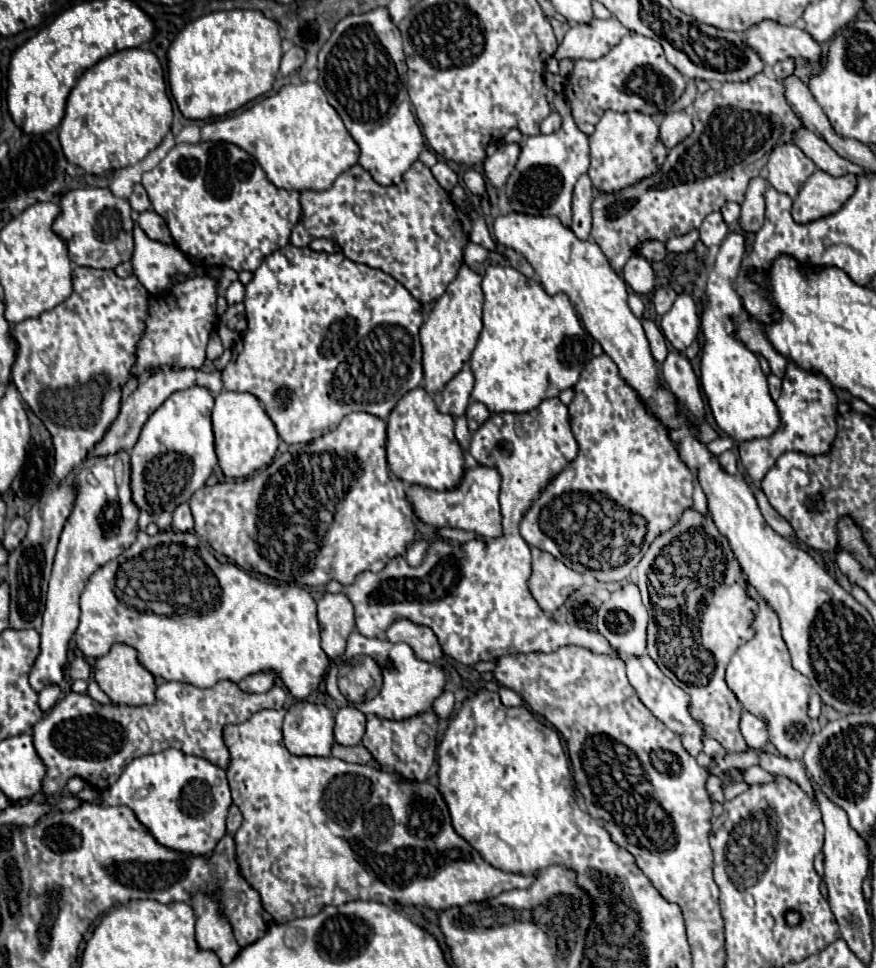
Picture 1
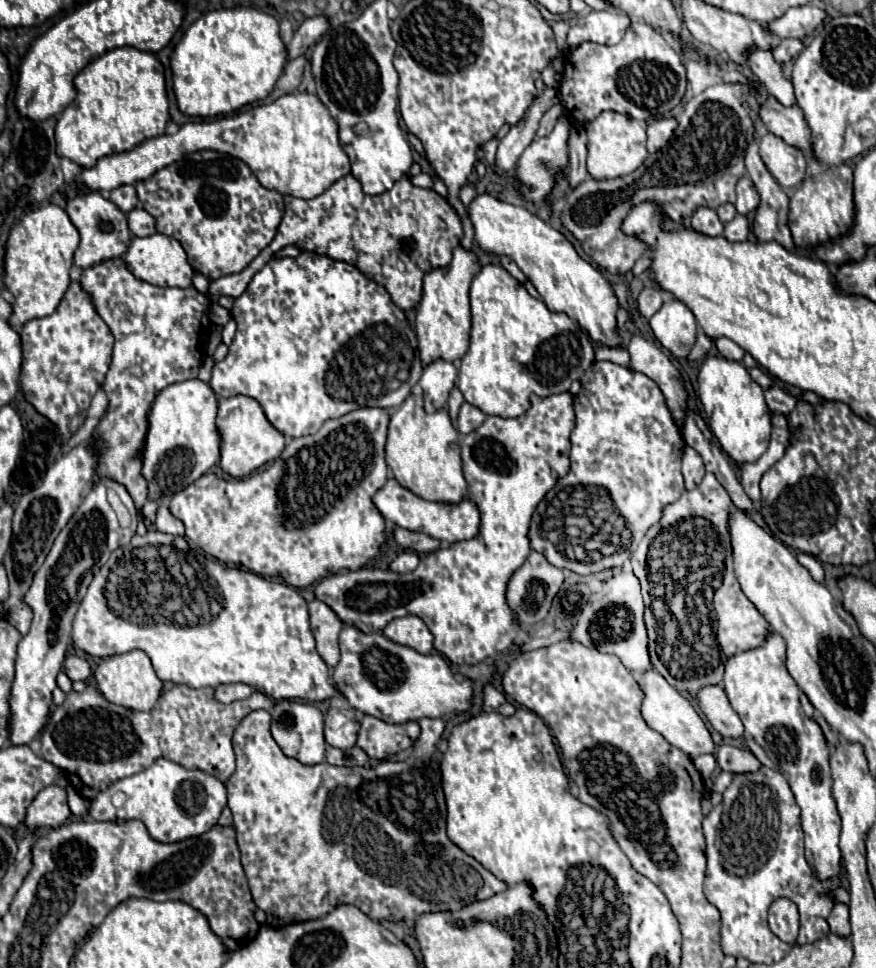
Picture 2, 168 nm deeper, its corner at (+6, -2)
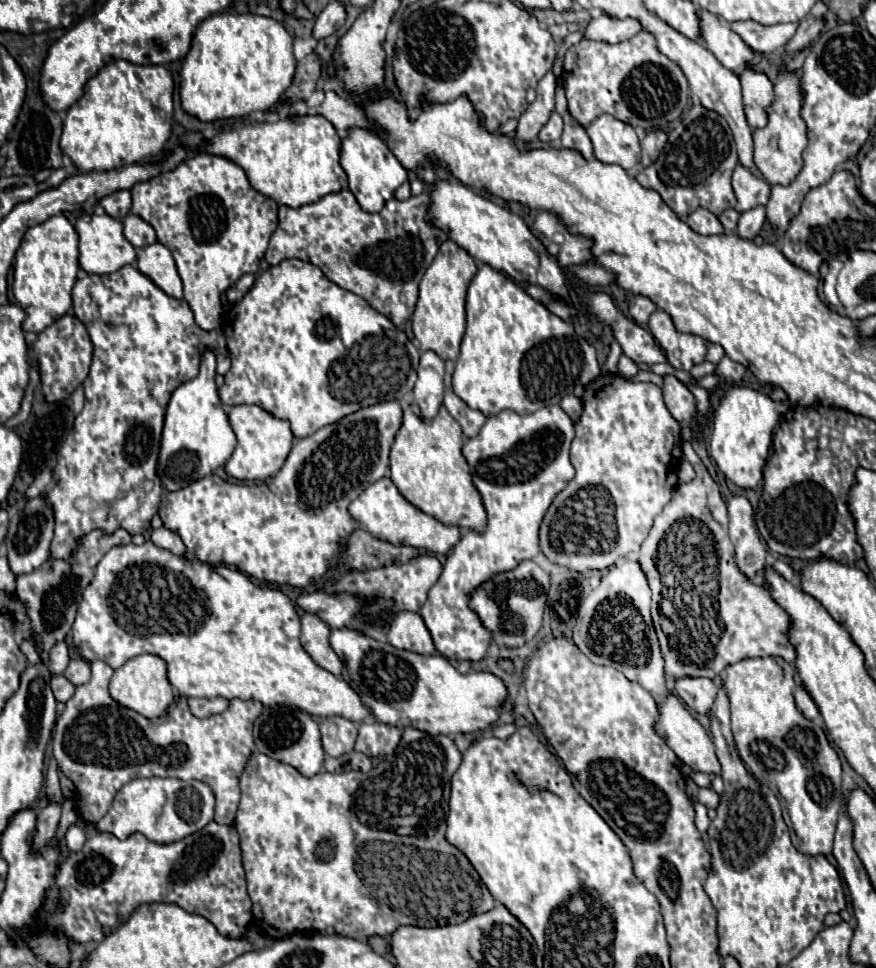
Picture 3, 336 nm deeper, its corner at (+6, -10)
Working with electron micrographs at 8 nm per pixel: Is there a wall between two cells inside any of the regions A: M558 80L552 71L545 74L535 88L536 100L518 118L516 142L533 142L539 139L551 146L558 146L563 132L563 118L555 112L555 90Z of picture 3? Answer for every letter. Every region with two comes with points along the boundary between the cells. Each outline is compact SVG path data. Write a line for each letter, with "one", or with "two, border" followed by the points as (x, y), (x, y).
A: two, border (554, 111), (549, 115), (547, 122), (537, 133), (537, 138)

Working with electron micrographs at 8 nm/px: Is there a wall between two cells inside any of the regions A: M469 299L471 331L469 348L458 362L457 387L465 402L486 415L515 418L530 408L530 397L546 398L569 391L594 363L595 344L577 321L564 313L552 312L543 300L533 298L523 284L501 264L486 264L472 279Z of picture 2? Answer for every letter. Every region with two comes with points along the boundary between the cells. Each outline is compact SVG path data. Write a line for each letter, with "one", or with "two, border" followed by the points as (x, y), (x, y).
A: one

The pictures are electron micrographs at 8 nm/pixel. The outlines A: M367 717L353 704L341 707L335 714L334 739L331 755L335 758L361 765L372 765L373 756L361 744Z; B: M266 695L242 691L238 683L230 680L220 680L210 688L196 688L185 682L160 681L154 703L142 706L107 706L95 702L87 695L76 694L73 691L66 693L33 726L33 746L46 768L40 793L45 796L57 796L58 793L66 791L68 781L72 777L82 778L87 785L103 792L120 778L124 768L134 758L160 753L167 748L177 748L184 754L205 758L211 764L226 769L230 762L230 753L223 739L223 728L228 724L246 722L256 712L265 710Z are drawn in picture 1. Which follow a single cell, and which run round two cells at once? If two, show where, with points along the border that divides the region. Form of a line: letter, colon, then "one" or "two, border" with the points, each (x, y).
A: two, border (335, 743), (343, 745), (360, 744)
B: one

